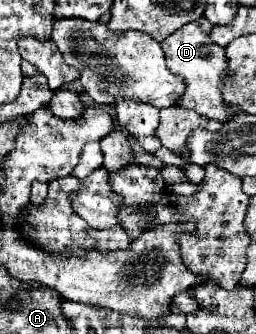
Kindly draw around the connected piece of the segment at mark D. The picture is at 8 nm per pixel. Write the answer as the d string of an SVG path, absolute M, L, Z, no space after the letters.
M200 17L188 25L180 27L172 35L168 35L162 41L162 49L166 53L166 65L168 65L170 73L180 75L186 85L186 89L180 95L176 105L192 109L208 119L226 123L228 119L238 115L224 103L224 95L222 95L222 85L224 85L224 81L232 79L232 71L228 69L228 59L226 59L224 47L210 41L210 29L212 29L212 23L206 21L206 17Z

